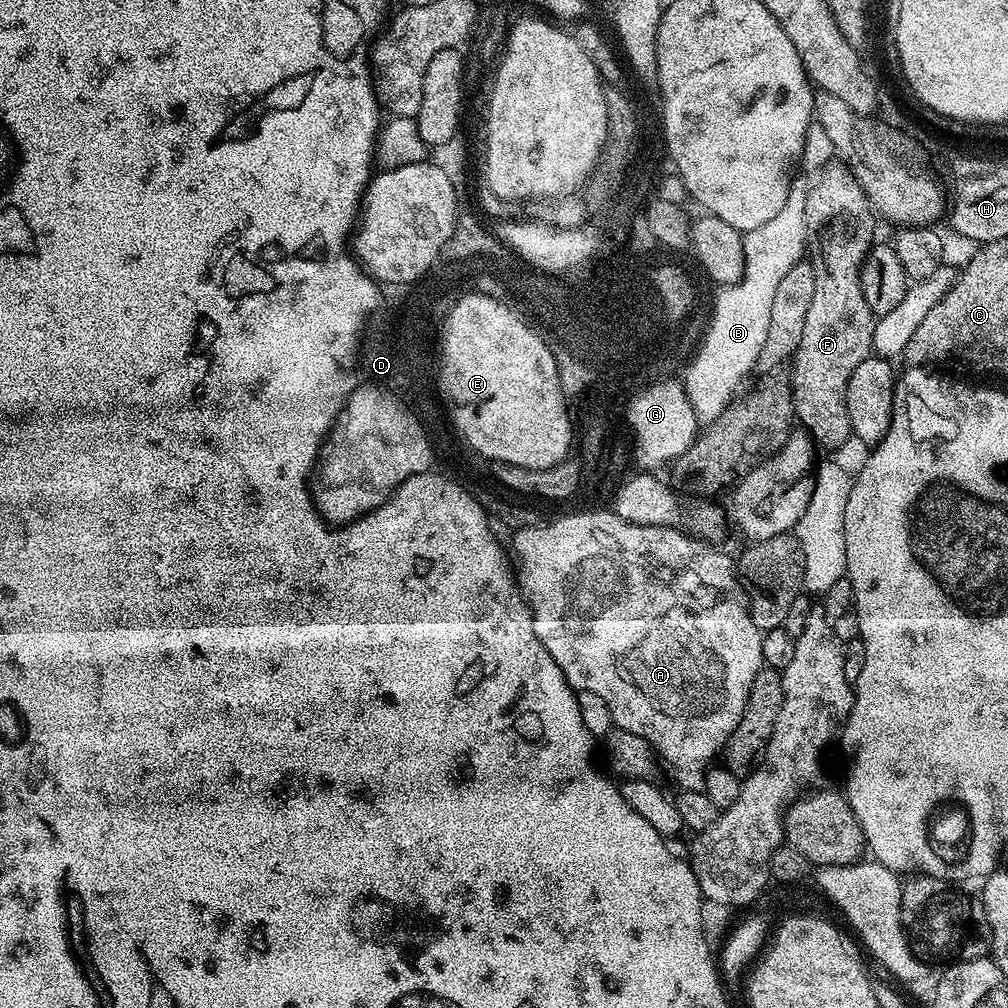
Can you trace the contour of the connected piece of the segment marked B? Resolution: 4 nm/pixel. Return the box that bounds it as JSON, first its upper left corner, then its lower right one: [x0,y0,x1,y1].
[682,195,810,422]

